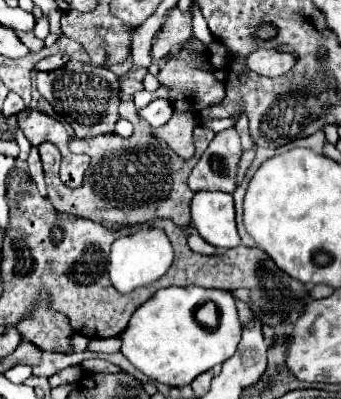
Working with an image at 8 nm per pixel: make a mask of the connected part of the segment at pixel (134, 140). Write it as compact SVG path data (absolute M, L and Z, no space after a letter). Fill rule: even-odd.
M135 120L135 132L129 138L121 138L121 156L119 156L119 136L117 134L101 134L85 140L85 152L91 158L91 164L85 172L83 184L79 188L69 188L59 178L59 160L57 148L49 142L39 146L39 154L45 168L47 182L47 198L59 212L67 212L81 218L91 218L101 222L107 228L127 228L139 226L157 218L169 218L177 226L189 226L189 202L193 192L187 186L187 178L205 152L207 144L213 140L215 132L195 126L195 156L191 160L181 160L163 140L151 134L151 126L147 120ZM119 158L119 164L117 164Z

